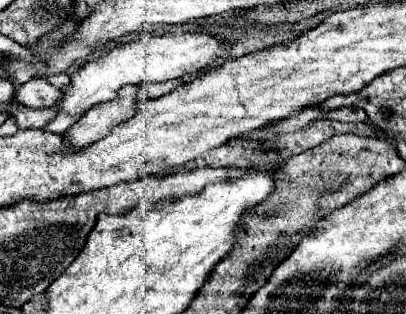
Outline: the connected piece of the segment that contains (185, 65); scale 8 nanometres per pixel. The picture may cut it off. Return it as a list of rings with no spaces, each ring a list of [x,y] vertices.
[[[186,24],[176,26],[176,32],[168,32],[164,36],[152,36],[148,40],[134,40],[130,44],[118,46],[72,74],[72,84],[62,90],[64,98],[58,102],[58,116],[44,130],[62,134],[70,124],[74,124],[74,120],[82,116],[82,112],[86,112],[94,104],[112,100],[122,86],[126,84],[140,86],[182,78],[186,74],[206,68],[210,62],[224,56],[228,48],[230,48],[228,42],[212,38],[208,34],[194,34]]]

